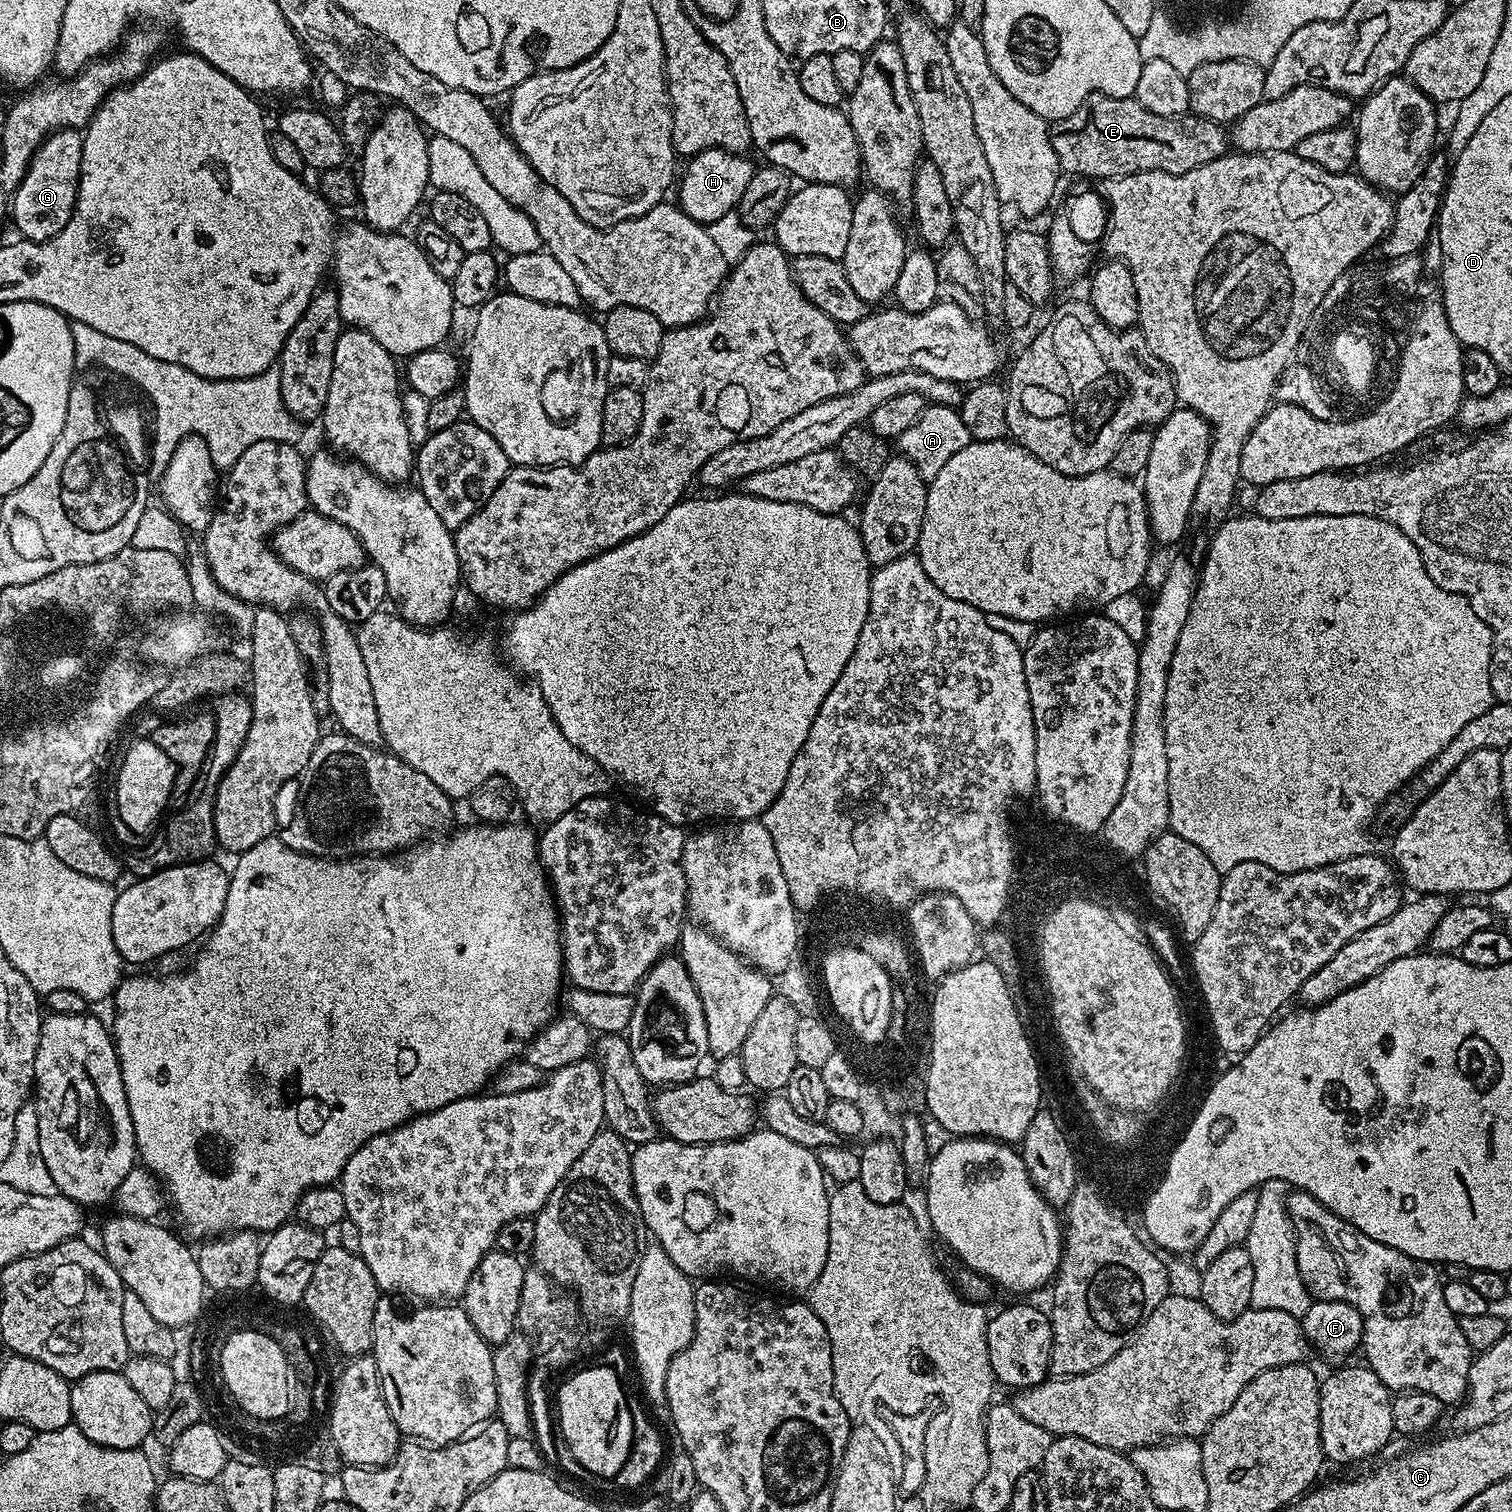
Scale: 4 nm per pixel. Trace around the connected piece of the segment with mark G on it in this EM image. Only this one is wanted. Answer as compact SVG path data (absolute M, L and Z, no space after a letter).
M75 128L51 132L40 144L14 194L10 209L11 223L16 223L23 239L41 244L57 236L66 226L66 222L70 222L80 185L83 145L84 133Z

